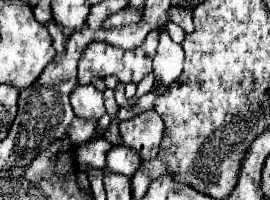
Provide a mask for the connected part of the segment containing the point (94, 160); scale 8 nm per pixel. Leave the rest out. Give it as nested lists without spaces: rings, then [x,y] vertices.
[[[97,138],[97,140],[91,140],[83,146],[77,146],[73,158],[79,160],[81,158],[81,164],[89,164],[89,166],[97,166],[97,168],[105,168],[105,154],[107,150],[111,148],[111,144],[103,138]]]

